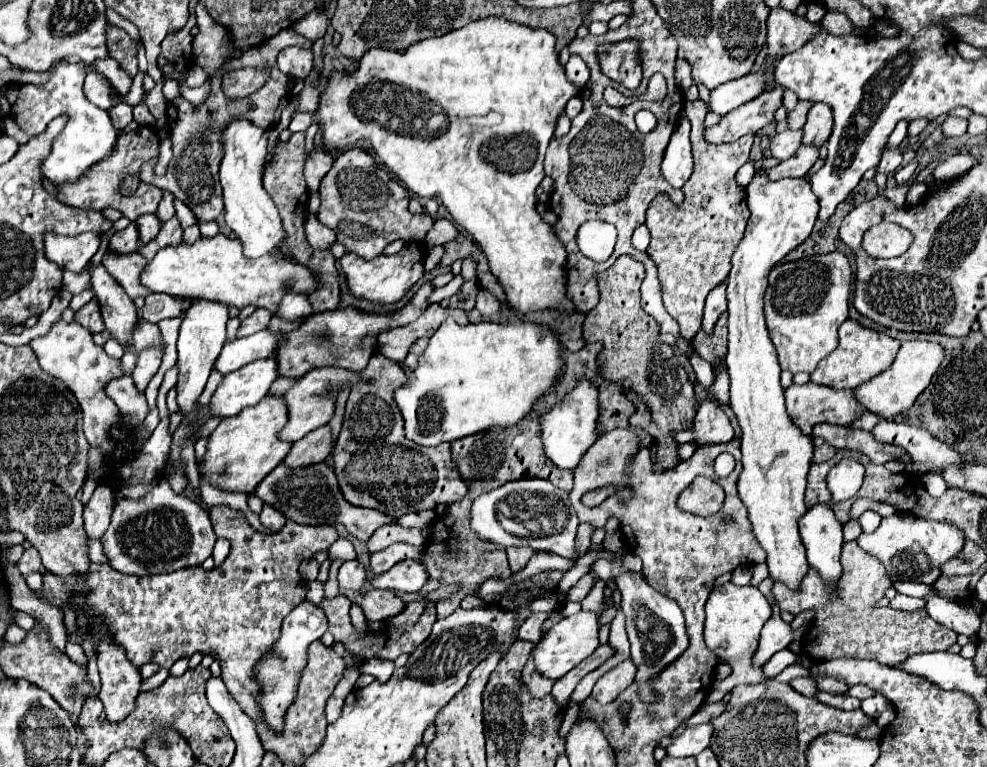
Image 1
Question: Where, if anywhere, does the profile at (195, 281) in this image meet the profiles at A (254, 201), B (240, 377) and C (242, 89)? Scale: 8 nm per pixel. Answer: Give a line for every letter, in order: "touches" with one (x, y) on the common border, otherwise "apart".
A: touches (254, 257)
B: apart
C: apart

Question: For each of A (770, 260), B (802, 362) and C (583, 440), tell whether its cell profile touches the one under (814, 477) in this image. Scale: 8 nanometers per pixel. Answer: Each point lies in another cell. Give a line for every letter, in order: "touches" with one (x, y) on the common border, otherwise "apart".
A: touches (806, 486)
B: apart
C: apart

